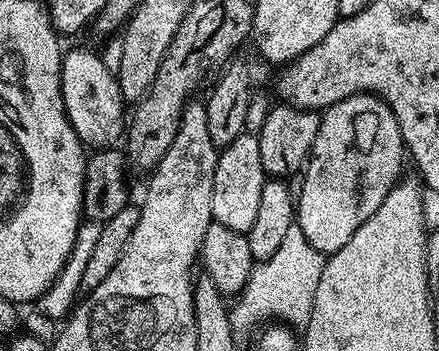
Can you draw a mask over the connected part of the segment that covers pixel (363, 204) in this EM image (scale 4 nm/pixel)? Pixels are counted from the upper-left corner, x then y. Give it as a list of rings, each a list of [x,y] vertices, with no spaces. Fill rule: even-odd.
[[[367,93],[341,99],[321,112],[321,116],[314,148],[301,176],[302,188],[296,191],[296,225],[304,237],[308,237],[308,245],[312,245],[312,249],[329,257],[348,245],[352,233],[356,233],[356,229],[360,229],[376,209],[380,209],[384,197],[388,197],[394,184],[403,178],[404,144],[392,109],[376,95]]]

